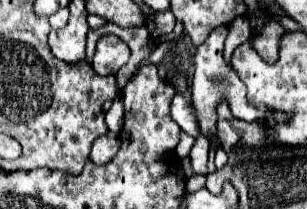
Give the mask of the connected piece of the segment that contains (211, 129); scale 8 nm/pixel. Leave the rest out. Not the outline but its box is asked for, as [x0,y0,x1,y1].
[191,25,291,137]

